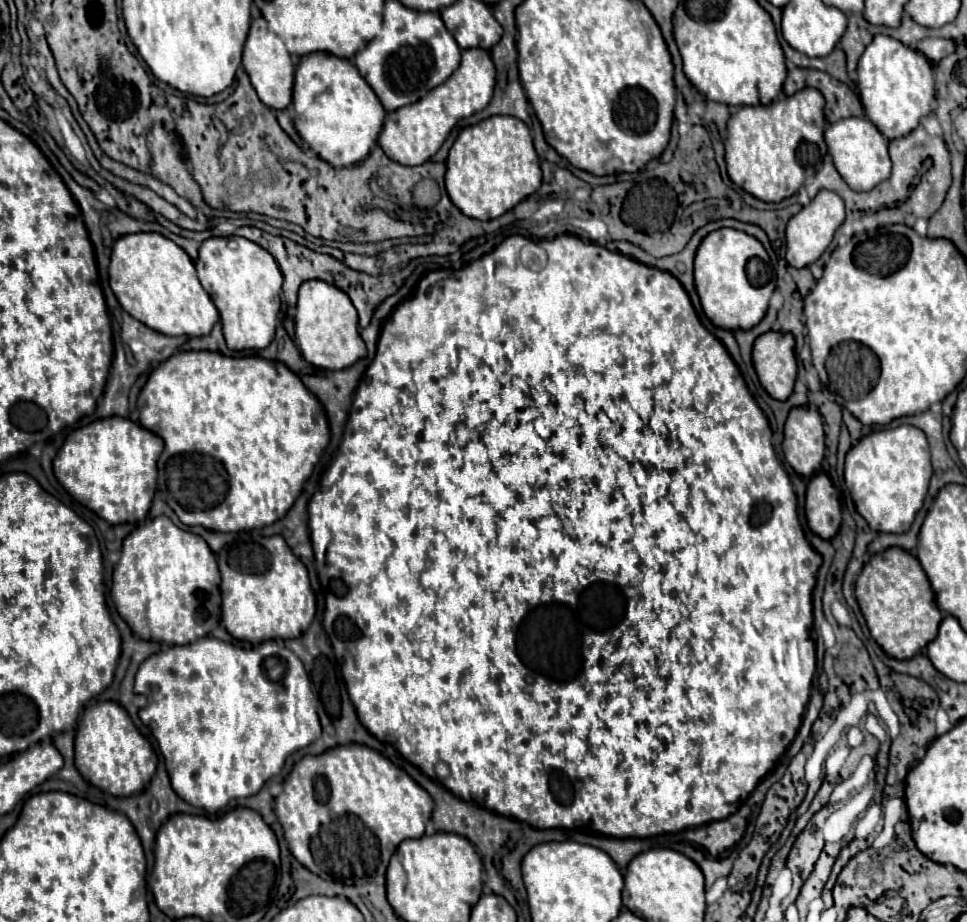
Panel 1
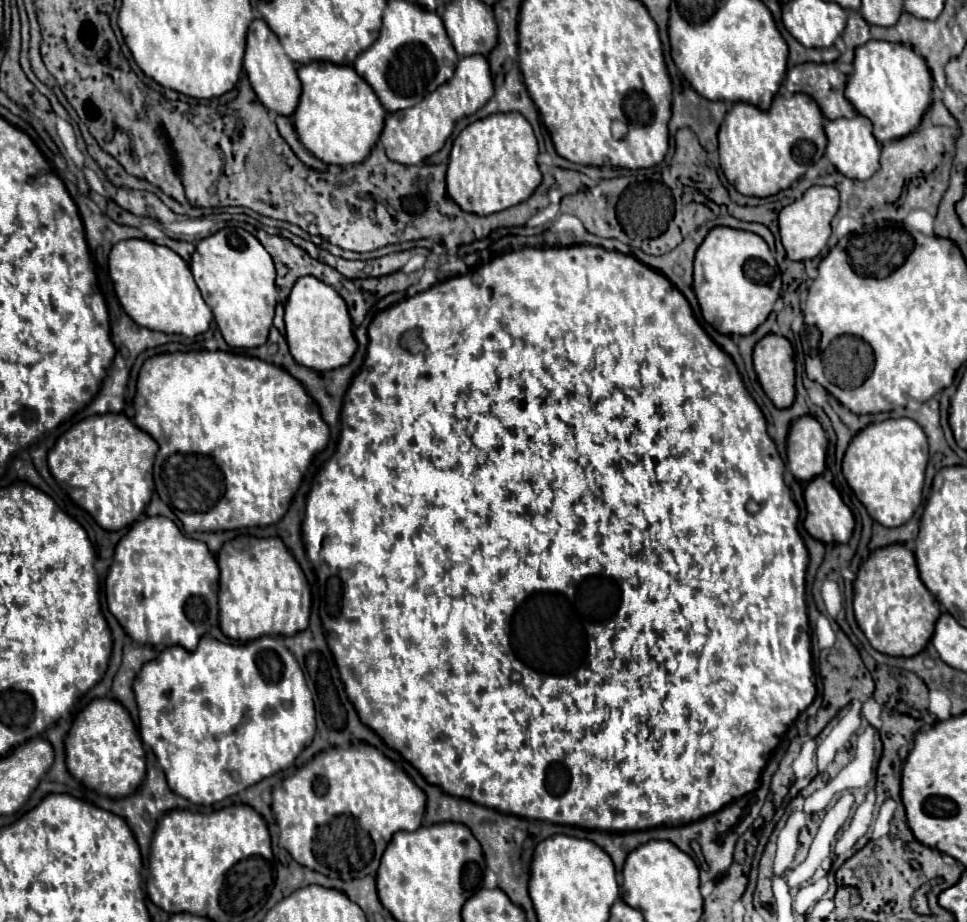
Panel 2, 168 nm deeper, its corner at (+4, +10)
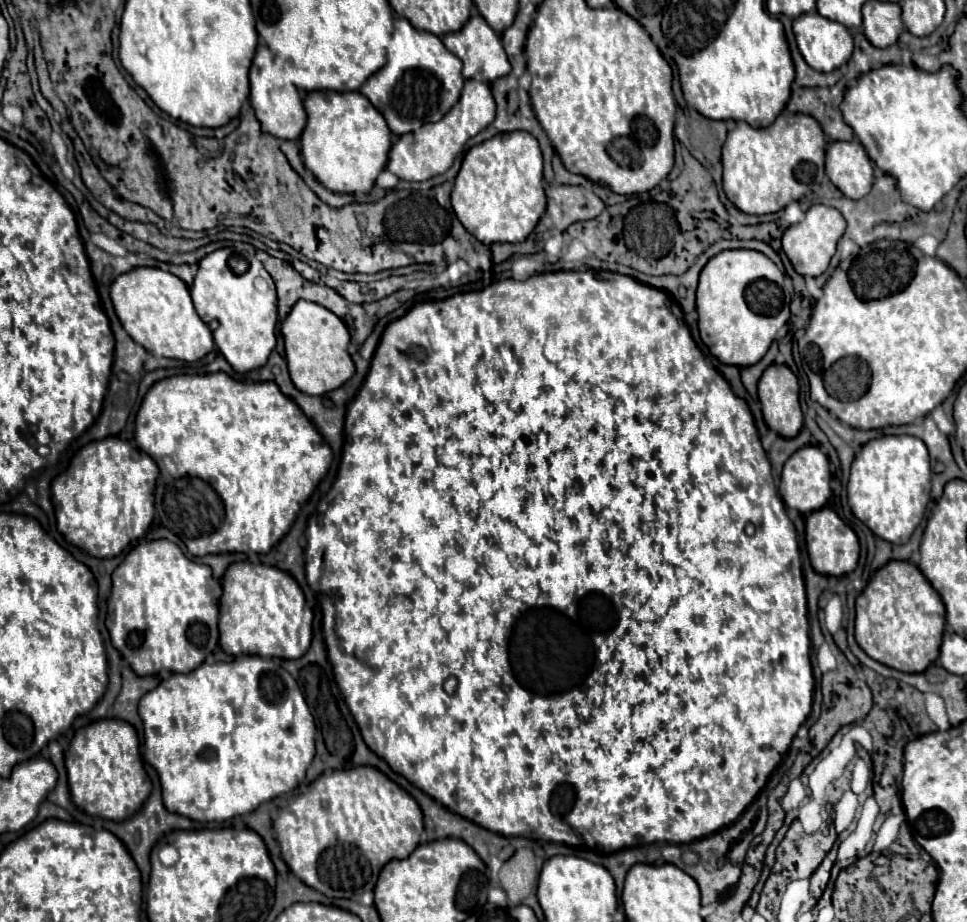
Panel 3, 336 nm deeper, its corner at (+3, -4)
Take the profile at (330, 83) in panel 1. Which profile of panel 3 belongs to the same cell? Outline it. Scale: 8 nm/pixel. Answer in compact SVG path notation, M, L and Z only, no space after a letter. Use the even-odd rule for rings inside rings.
M321 90L321 92L309 92L305 98L305 112L307 112L307 126L299 138L301 144L301 156L305 162L305 168L313 172L313 176L331 192L339 194L369 194L373 190L373 184L379 176L379 172L385 168L389 150L393 144L391 130L385 122L385 118L363 98L359 92L333 92L333 90Z

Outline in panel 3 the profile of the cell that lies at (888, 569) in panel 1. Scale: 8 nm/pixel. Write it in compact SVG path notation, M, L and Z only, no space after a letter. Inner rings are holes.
M891 560L885 564L857 596L855 608L855 638L873 660L901 672L923 672L937 660L945 606L935 588L911 562Z

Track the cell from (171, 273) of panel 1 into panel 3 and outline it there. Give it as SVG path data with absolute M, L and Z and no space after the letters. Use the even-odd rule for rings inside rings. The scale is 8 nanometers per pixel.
M135 268L121 274L111 284L111 300L123 330L155 356L195 362L214 349L212 332L215 324L205 324L197 316L189 288L169 272L159 268Z

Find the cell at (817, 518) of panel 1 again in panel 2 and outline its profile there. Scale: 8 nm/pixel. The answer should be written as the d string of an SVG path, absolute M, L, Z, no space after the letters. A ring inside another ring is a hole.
M816 476L808 482L804 500L808 512L804 528L812 538L824 544L850 540L854 530L854 516L842 502L838 490L828 480L824 480L824 476Z

